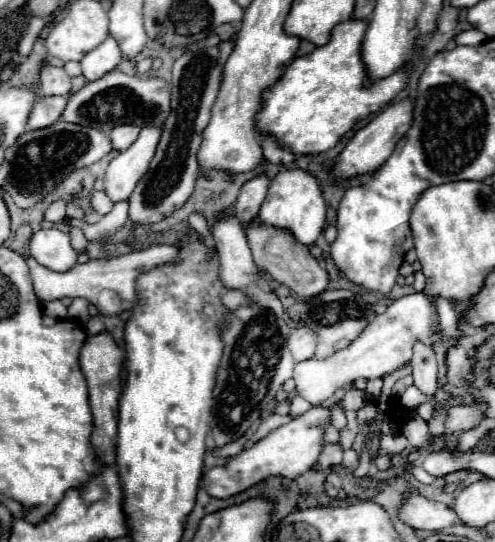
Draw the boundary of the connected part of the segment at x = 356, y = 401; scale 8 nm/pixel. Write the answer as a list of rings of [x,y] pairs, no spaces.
[[[351,388],[351,390],[345,394],[345,398],[341,400],[341,404],[343,404],[345,408],[349,408],[349,410],[359,410],[359,408],[365,406],[365,402],[367,402],[365,392],[361,392],[361,390],[357,390],[357,388]]]

